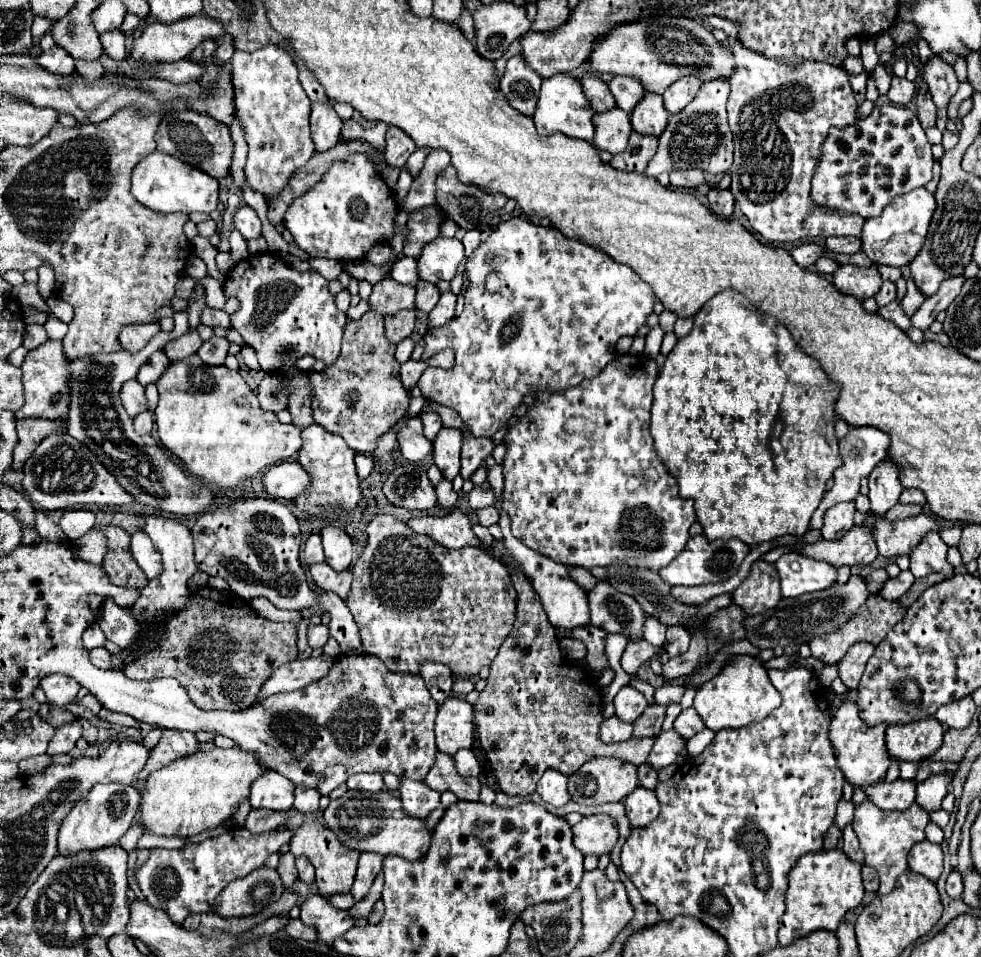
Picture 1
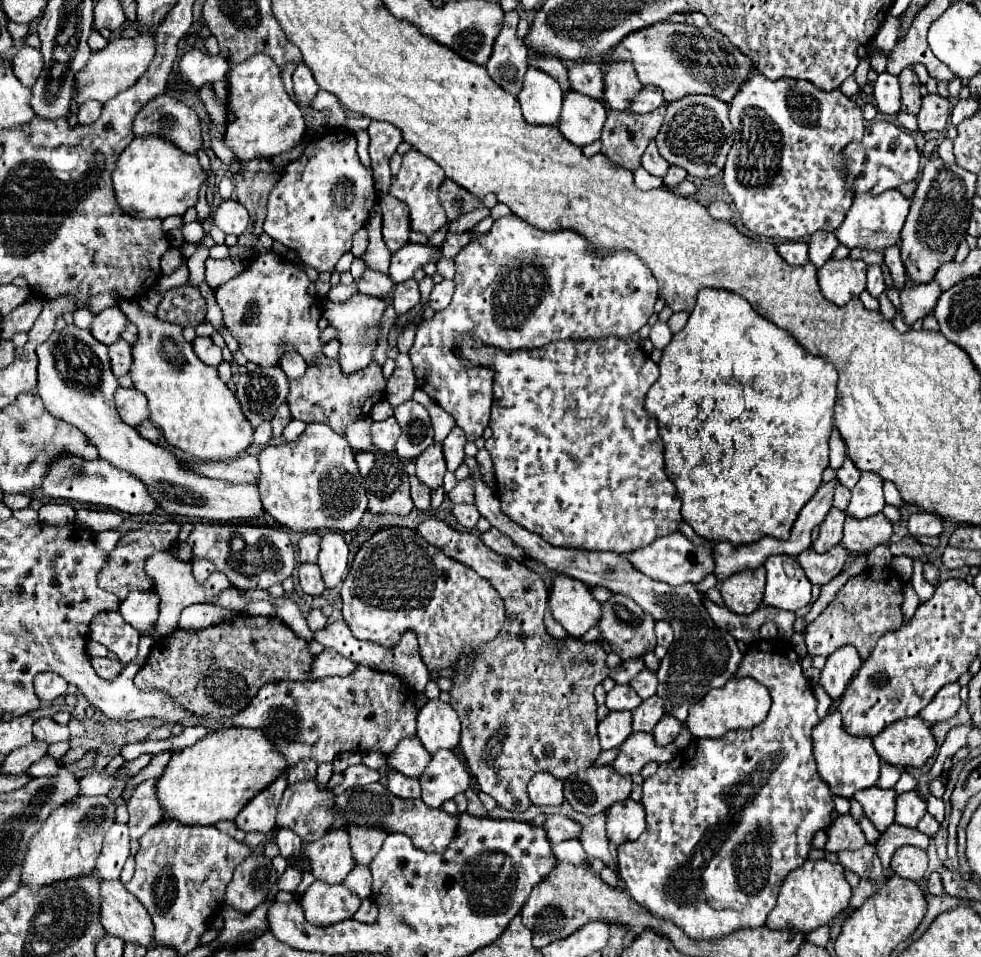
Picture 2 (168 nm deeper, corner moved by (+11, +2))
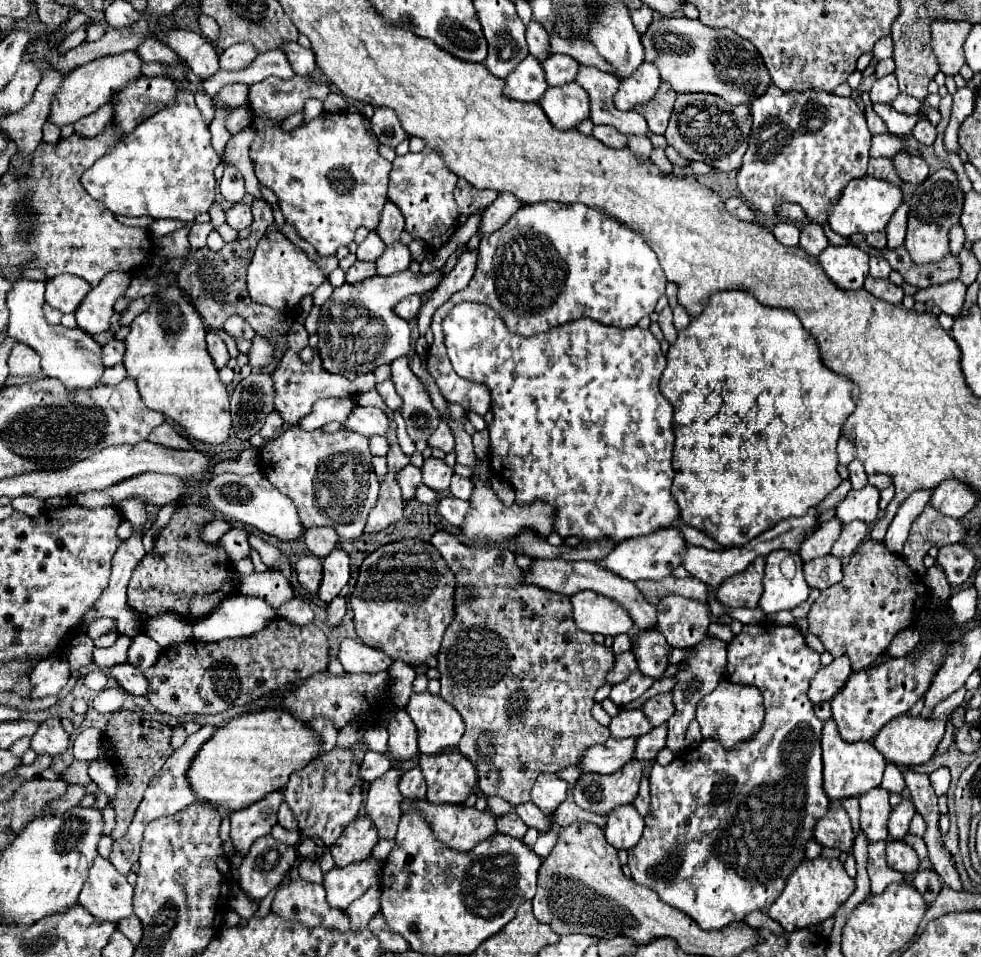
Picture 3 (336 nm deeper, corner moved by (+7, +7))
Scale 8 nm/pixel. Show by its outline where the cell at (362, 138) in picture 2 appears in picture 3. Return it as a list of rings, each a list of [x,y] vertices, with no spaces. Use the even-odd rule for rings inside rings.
[[[370,231],[368,233],[368,237],[358,245],[358,249],[356,249],[356,257],[360,259],[360,261],[376,261],[378,257],[380,257],[380,253],[384,251],[384,243],[382,243],[382,239],[374,233],[374,231]]]

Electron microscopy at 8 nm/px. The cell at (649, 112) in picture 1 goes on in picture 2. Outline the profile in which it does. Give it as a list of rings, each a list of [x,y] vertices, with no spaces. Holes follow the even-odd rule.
[[[604,64],[604,100],[610,110],[616,112],[628,112],[628,106],[632,104],[632,98],[640,92],[640,80],[636,78],[636,72],[632,70],[632,64]]]

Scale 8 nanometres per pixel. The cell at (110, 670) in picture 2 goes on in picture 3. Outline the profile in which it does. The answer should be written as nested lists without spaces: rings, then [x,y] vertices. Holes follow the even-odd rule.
[[[130,663],[124,665],[116,665],[110,669],[112,677],[120,683],[120,687],[124,691],[128,691],[130,695],[146,695],[148,693],[148,679],[144,677],[144,671],[136,669]]]

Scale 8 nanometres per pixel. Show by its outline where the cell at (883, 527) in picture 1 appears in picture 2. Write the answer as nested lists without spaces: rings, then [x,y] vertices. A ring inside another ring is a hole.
[[[874,514],[872,518],[852,518],[846,516],[844,522],[844,538],[842,544],[852,554],[868,554],[872,548],[880,544],[888,544],[894,534],[894,524],[884,518],[884,514]]]

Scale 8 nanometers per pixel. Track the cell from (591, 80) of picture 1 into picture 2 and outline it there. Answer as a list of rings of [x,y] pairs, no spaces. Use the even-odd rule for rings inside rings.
[[[530,54],[528,56],[530,66],[536,66],[540,70],[544,70],[546,74],[550,74],[562,88],[564,94],[570,94],[572,88],[568,86],[568,68],[554,56],[538,56],[538,54]]]

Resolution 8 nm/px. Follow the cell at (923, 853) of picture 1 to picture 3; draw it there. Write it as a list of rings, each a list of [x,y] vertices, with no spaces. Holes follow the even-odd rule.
[[[890,839],[888,841],[886,861],[888,861],[888,867],[892,867],[894,871],[914,873],[918,869],[916,851],[910,845],[906,845],[904,841],[898,841],[898,839]]]

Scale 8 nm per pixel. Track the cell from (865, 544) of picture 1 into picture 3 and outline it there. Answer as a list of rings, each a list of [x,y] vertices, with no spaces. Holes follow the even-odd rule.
[[[824,555],[804,563],[804,577],[810,589],[826,589],[842,581],[842,561],[832,555]]]

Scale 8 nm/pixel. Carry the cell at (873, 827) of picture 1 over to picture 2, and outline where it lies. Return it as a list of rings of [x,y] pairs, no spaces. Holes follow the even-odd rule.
[[[840,816],[828,826],[828,842],[826,848],[828,852],[840,852],[840,850],[860,850],[868,844],[860,824],[850,816]]]

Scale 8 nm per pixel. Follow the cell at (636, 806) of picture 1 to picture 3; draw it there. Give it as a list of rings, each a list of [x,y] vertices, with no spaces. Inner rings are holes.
[[[634,805],[616,807],[612,813],[608,813],[608,827],[604,827],[608,843],[618,851],[634,847],[642,837],[642,829],[644,819]]]

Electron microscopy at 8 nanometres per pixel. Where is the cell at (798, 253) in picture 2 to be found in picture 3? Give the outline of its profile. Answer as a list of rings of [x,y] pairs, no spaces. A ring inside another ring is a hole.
[[[778,221],[774,225],[774,235],[782,245],[798,245],[798,237],[800,237],[800,227],[794,225],[792,221]]]

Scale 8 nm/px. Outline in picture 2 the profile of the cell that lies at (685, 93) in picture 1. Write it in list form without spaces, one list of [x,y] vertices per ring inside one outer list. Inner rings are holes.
[[[644,86],[640,90],[640,94],[634,98],[632,102],[632,112],[634,114],[646,114],[646,112],[652,112],[660,106],[664,106],[664,94],[660,94],[660,88],[658,86]]]

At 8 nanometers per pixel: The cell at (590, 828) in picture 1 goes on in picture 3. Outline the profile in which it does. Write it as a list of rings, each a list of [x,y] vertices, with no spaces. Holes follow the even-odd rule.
[[[528,801],[528,803],[524,803],[524,805],[516,805],[516,807],[514,807],[514,813],[516,813],[528,827],[538,829],[540,833],[548,831],[548,819],[540,813],[540,809],[538,809],[532,801]]]

